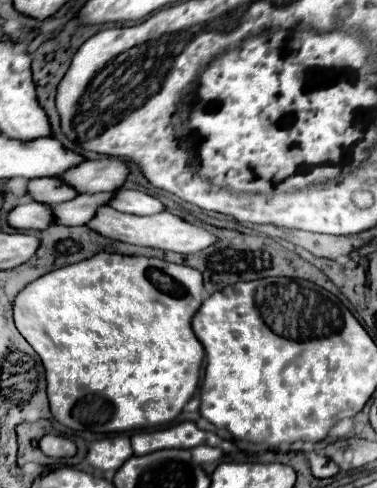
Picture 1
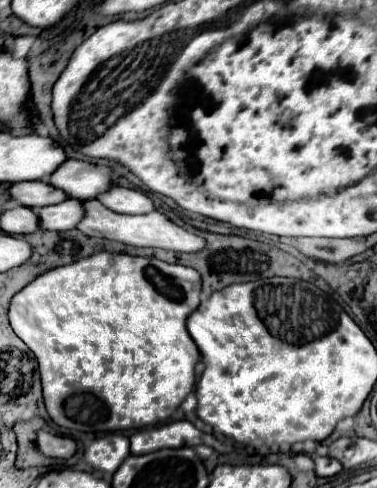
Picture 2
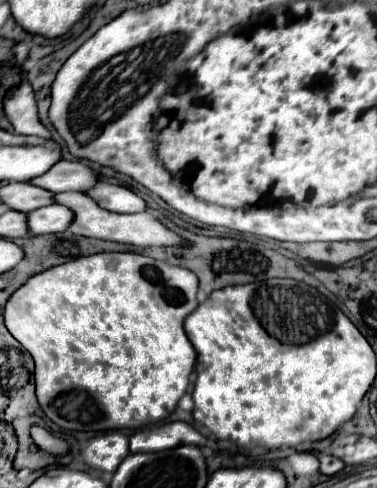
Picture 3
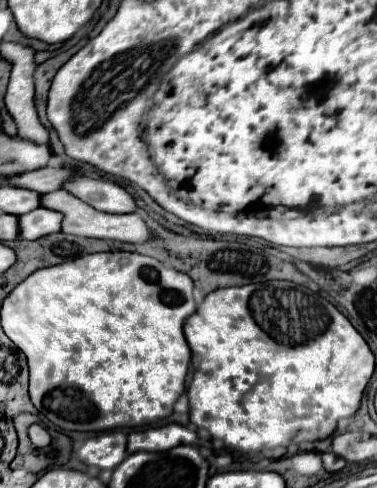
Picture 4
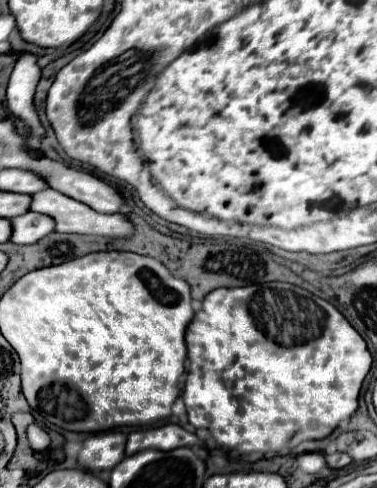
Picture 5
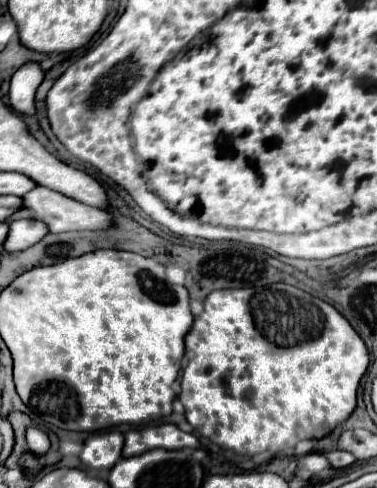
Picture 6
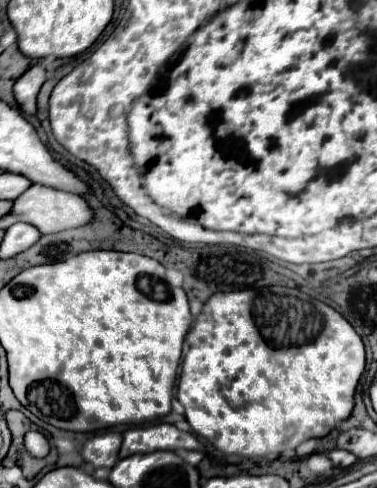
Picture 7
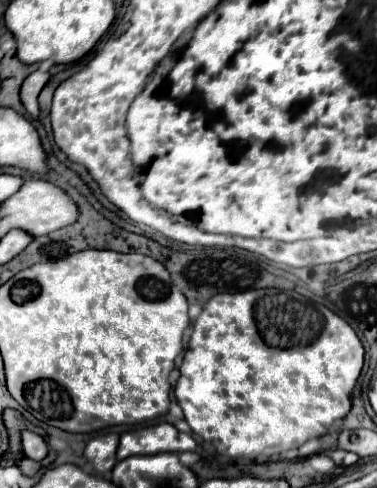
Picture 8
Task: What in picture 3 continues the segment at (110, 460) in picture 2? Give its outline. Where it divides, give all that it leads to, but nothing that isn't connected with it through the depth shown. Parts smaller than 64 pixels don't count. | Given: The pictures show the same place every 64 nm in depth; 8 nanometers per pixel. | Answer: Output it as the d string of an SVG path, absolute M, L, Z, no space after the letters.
M106 432L90 440L90 444L82 450L82 460L90 468L114 472L116 464L120 464L120 460L124 460L128 454L128 436L122 432Z

